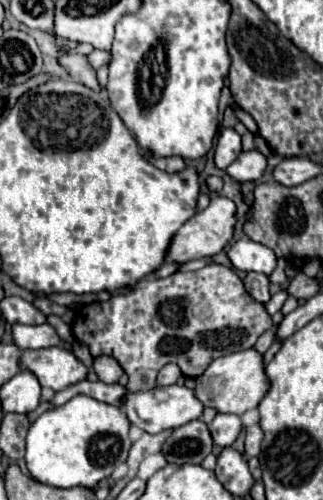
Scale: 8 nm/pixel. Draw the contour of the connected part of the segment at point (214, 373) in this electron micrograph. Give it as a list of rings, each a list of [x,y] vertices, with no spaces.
[[[253,348],[213,360],[209,368],[195,378],[195,396],[205,408],[215,408],[217,412],[229,412],[237,416],[241,416],[249,408],[257,408],[267,388],[269,380],[263,370],[263,356]]]

